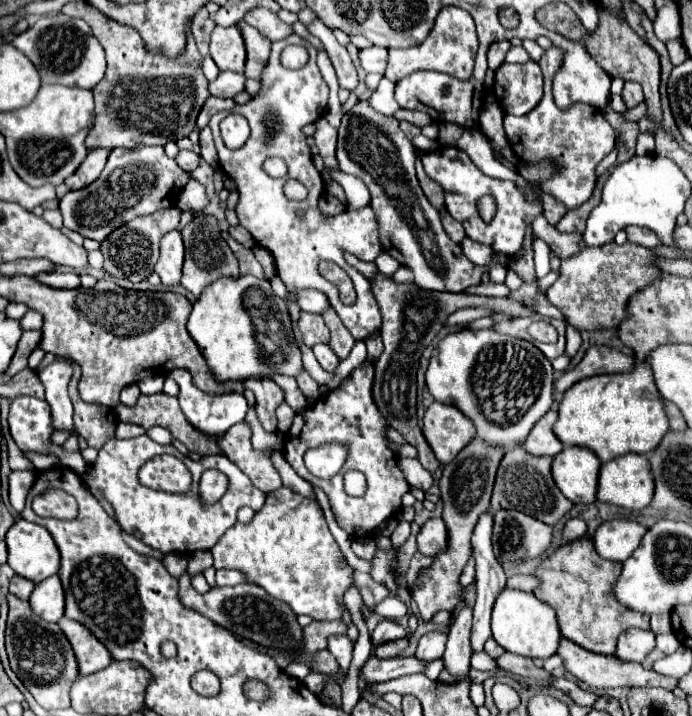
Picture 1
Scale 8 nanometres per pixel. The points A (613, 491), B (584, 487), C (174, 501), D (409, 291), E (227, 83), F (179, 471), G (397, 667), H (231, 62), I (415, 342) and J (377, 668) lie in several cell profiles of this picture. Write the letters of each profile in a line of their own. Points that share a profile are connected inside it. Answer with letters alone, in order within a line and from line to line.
A
B
C
D I
E
F
G J
H

